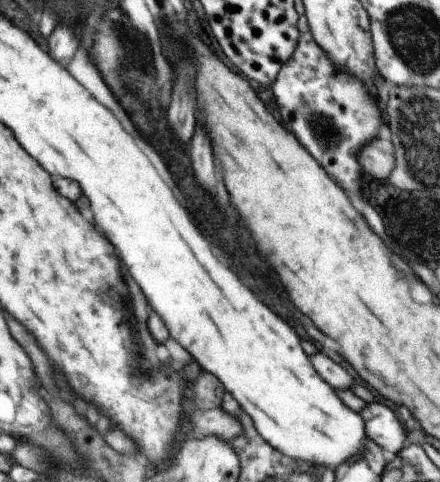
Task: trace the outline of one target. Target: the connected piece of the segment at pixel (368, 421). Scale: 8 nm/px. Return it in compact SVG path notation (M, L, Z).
M367 404L361 410L361 420L365 434L374 442L378 451L385 450L397 454L406 444L406 433L395 414L383 404Z

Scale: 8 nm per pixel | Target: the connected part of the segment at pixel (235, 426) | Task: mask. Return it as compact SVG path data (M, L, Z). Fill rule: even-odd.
M221 408L213 410L196 409L191 414L191 424L193 431L199 438L205 436L219 436L227 442L232 442L233 438L243 434L243 425L239 424L237 418L227 416Z

